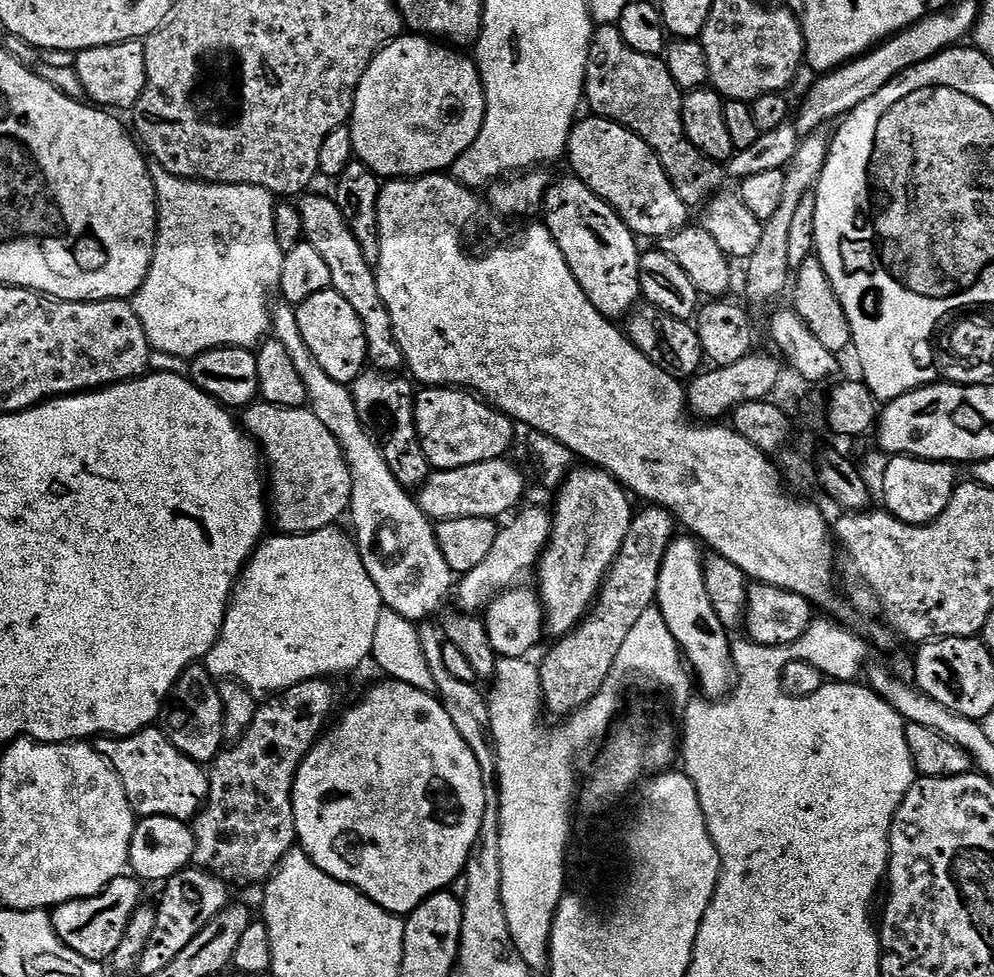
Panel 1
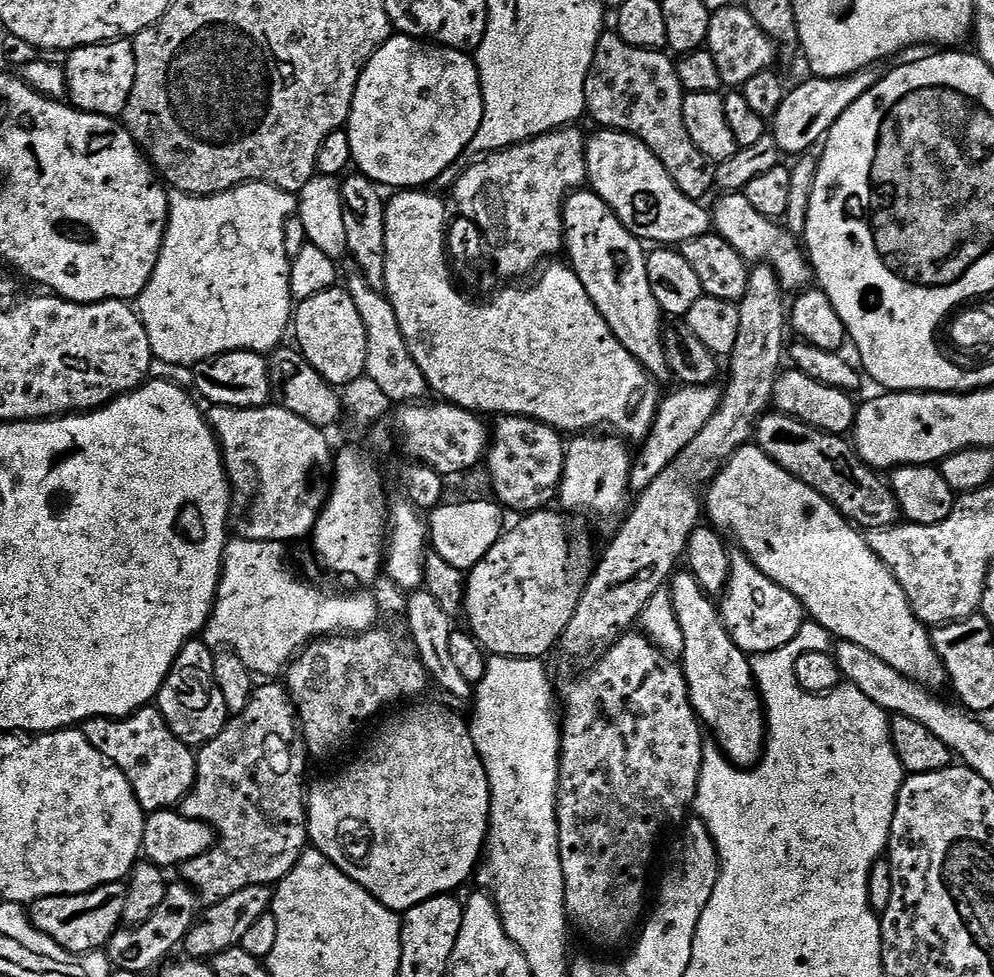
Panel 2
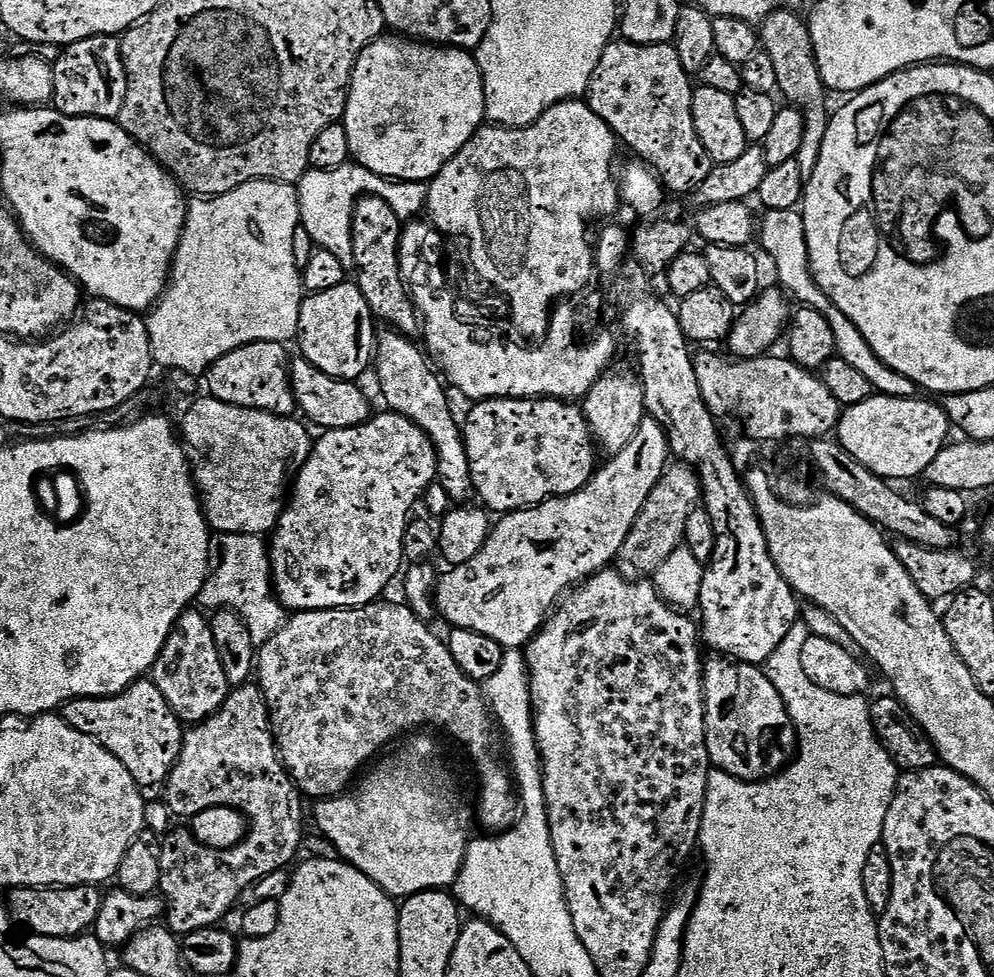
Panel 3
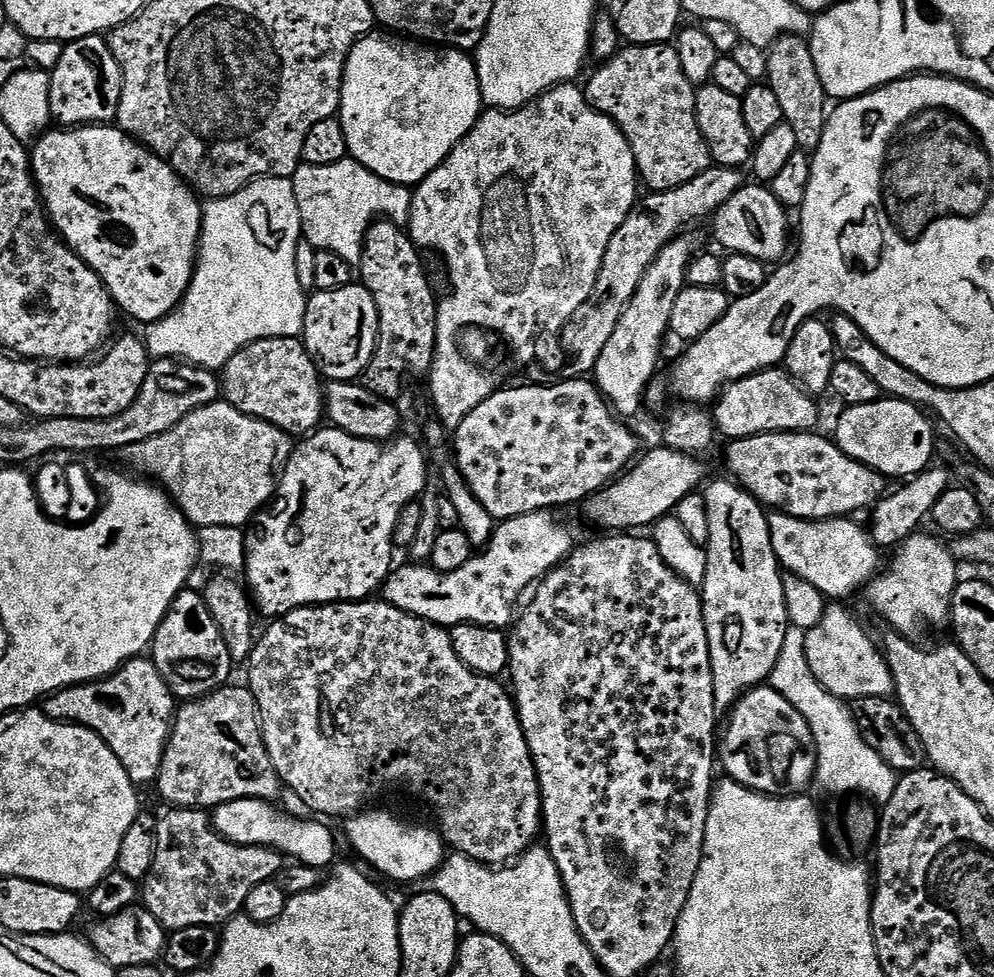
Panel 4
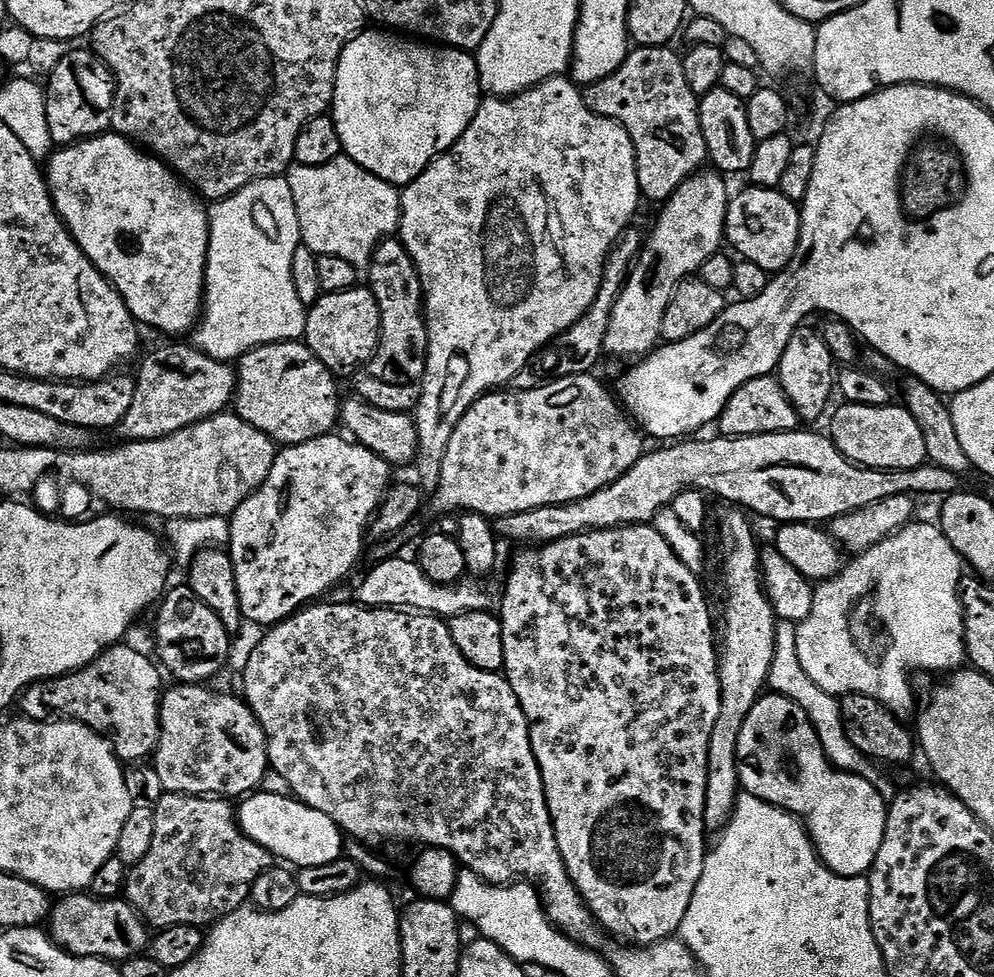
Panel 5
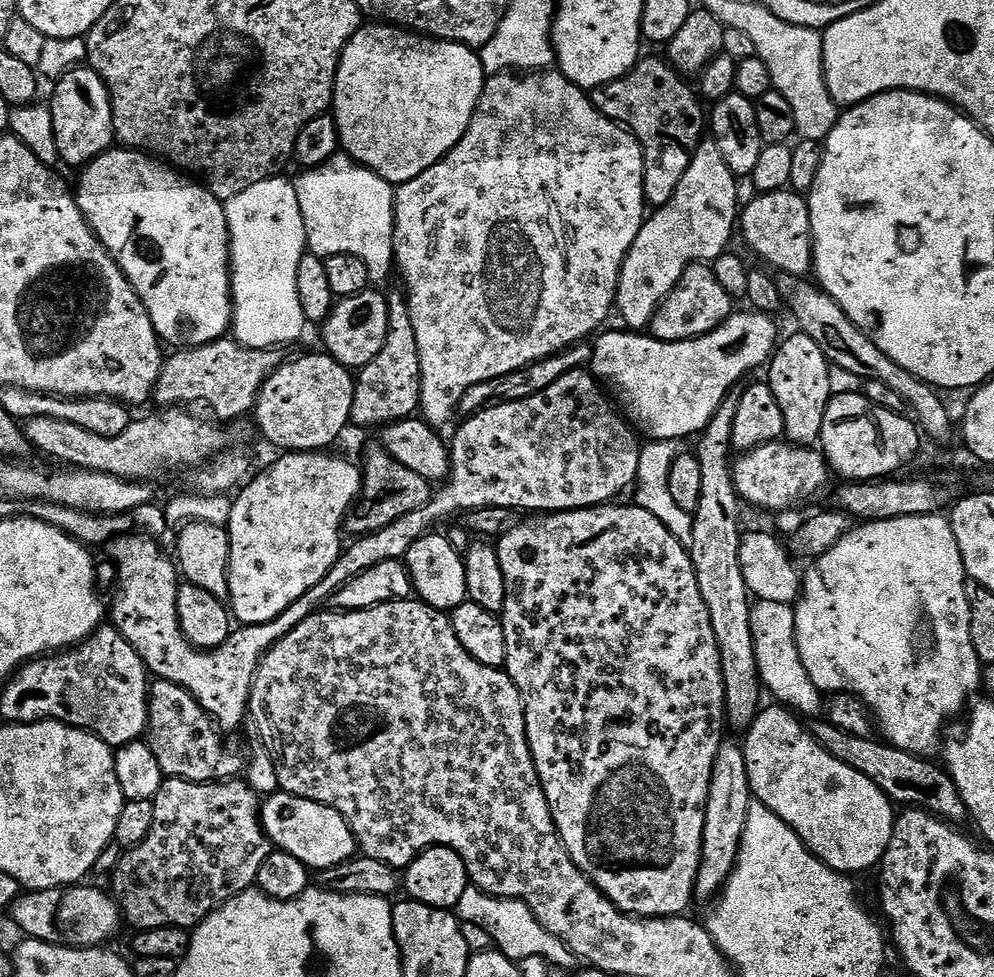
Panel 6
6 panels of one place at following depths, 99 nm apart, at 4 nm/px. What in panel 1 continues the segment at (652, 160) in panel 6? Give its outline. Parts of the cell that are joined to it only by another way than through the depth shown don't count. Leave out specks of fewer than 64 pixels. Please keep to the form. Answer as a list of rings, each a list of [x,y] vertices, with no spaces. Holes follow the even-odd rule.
[[[602,24],[593,31],[584,75],[584,94],[587,107],[589,104],[597,117],[629,128],[654,150],[674,190],[678,190],[678,198],[682,198],[689,209],[706,205],[725,187],[725,165],[702,154],[686,134],[682,122],[684,96],[674,78],[670,78],[670,70],[663,59],[630,50],[616,24]]]

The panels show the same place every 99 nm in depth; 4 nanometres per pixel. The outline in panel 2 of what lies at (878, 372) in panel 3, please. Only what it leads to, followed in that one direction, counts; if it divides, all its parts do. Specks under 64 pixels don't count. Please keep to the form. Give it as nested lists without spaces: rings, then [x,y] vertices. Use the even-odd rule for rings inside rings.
[[[725,193],[719,198],[712,206],[713,227],[717,235],[726,238],[730,246],[749,263],[771,266],[783,291],[800,292],[811,285],[814,278],[811,263],[795,233],[788,231],[785,225],[759,214],[743,193]]]

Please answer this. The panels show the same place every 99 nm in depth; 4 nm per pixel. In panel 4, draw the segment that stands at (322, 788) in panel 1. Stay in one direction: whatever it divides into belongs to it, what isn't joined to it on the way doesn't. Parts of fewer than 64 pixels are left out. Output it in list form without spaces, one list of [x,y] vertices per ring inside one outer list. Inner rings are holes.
[[[365,810],[349,819],[348,840],[352,848],[372,868],[392,880],[420,880],[431,877],[446,859],[444,837],[435,827],[407,824],[388,812]]]

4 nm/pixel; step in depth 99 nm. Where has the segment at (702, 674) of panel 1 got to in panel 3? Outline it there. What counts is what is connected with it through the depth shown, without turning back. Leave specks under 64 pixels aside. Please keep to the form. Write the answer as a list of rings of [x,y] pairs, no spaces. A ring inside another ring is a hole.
[[[712,658],[704,665],[704,709],[706,710],[706,746],[708,759],[719,771],[728,772],[745,782],[769,779],[792,763],[798,752],[796,727],[788,713],[786,702],[763,667],[733,662],[727,658]]]

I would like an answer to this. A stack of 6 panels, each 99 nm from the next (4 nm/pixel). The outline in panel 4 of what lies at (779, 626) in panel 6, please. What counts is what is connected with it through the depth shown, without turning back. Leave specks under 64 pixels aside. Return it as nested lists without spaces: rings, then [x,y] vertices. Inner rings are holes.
[[[789,627],[782,654],[770,677],[770,686],[787,696],[810,726],[816,743],[816,780],[828,792],[861,792],[869,801],[887,802],[896,789],[897,773],[874,751],[858,728],[855,711],[840,697],[830,694],[814,678],[810,662],[806,662],[806,632]]]

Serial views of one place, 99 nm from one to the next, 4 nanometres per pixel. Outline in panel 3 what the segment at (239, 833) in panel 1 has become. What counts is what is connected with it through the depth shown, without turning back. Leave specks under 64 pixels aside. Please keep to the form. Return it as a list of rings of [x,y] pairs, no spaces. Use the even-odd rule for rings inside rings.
[[[249,682],[233,687],[231,691],[229,691],[224,705],[222,705],[213,716],[206,718],[200,724],[191,725],[191,727],[185,731],[180,757],[174,766],[174,770],[170,774],[168,784],[164,787],[162,803],[168,807],[168,811],[173,817],[185,816],[185,818],[197,816],[202,810],[210,810],[211,808],[234,808],[236,811],[243,814],[245,821],[247,821],[250,827],[247,829],[244,839],[241,840],[239,844],[236,844],[235,847],[226,851],[216,851],[213,848],[206,847],[205,844],[198,843],[195,836],[186,828],[176,831],[173,829],[163,837],[160,847],[162,850],[161,869],[163,871],[160,875],[160,894],[165,902],[164,918],[165,921],[168,920],[166,921],[168,930],[172,931],[177,936],[185,936],[193,933],[194,930],[219,925],[223,921],[221,919],[233,908],[234,904],[236,902],[238,904],[241,901],[245,890],[248,889],[250,885],[258,883],[258,881],[261,881],[267,874],[276,873],[282,868],[288,868],[291,865],[290,862],[295,858],[300,848],[300,843],[304,840],[303,802],[305,803],[301,793],[298,791],[296,785],[293,784],[292,778],[288,774],[288,769],[284,767],[281,761],[280,753],[276,751],[276,737],[272,735],[272,721],[268,719],[268,706],[264,703],[264,692],[260,688],[259,683]],[[203,868],[215,868],[215,870],[212,871],[211,874],[204,874],[202,876],[198,874],[192,875],[192,872],[200,872]]]

